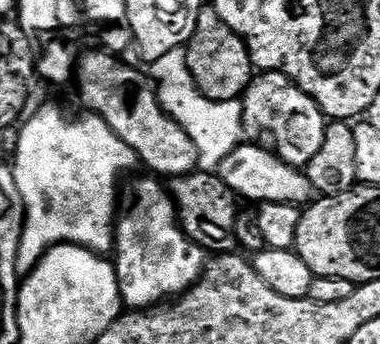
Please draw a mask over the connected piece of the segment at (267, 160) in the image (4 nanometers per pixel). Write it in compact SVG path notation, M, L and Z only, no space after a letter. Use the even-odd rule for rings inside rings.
M244 142L234 148L219 164L217 175L223 179L225 186L229 186L236 197L256 200L256 205L264 204L294 204L306 206L312 203L313 189L311 179L306 171L286 164L280 156L276 156L270 147L258 148L255 144Z

